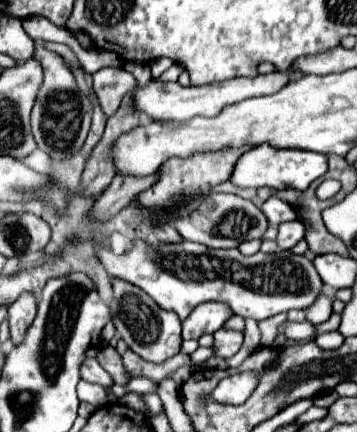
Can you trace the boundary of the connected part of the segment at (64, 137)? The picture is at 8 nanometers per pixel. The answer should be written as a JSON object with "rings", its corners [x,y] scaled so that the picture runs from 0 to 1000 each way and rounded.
{"rings":[[[98,95],[98,123],[92,137],[104,137],[120,155],[120,192],[109,201],[92,257],[87,257],[87,303],[98,317],[98,331],[148,368],[182,368],[193,359],[210,359],[255,289],[255,262],[249,262],[249,229],[210,192],[210,178],[199,160],[182,150],[176,132],[126,113],[120,95]]]}

